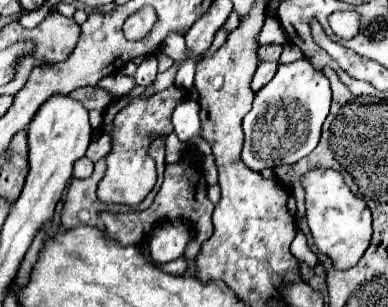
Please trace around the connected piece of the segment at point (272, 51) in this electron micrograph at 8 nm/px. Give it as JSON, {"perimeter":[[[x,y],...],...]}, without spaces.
{"perimeter":[[[264,45],[264,47],[258,47],[258,59],[260,61],[276,61],[278,63],[280,53],[282,53],[282,47],[280,45]]]}

